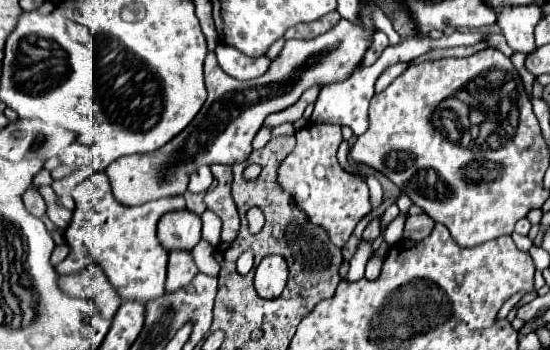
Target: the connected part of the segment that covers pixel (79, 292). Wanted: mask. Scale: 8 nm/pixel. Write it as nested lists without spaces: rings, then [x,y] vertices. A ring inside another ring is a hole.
[[[88,265],[84,271],[74,275],[60,275],[58,287],[70,297],[92,299],[104,319],[112,319],[122,303],[98,265]]]

